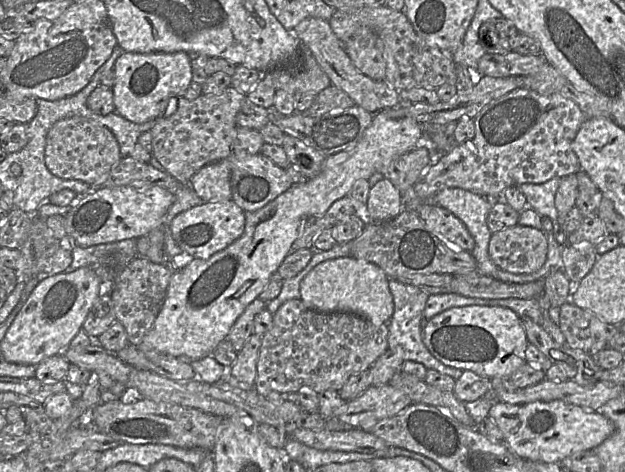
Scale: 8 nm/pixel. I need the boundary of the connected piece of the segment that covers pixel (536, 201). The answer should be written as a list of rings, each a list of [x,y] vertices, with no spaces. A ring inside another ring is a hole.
[[[555,177],[542,184],[524,183],[518,186],[525,194],[528,206],[538,212],[540,216],[549,217],[553,222],[553,228],[559,227],[555,196],[561,180],[562,178]]]

